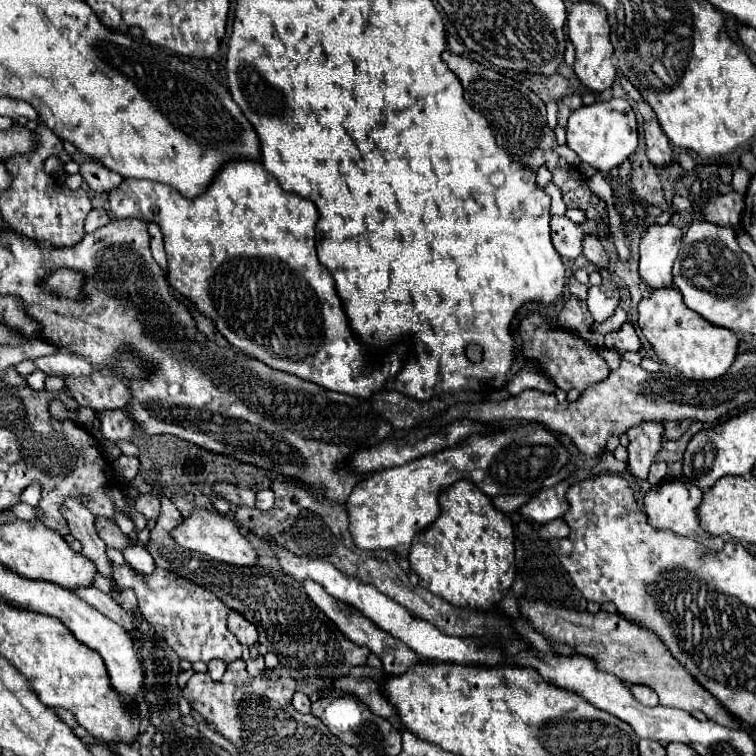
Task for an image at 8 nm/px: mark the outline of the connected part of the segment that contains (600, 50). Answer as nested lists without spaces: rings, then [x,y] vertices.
[[[582,1],[568,5],[570,17],[568,17],[568,37],[572,45],[576,47],[576,61],[574,71],[582,85],[586,85],[590,91],[600,95],[604,89],[612,87],[616,79],[616,67],[612,63],[612,43],[610,43],[610,27],[606,21],[606,11],[600,5]]]

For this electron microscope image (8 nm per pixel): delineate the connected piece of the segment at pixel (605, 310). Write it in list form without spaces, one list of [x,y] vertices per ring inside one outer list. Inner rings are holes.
[[[606,281],[606,283],[598,285],[598,287],[590,287],[586,303],[588,303],[588,309],[590,309],[592,317],[594,317],[594,321],[602,323],[614,313],[614,309],[620,303],[618,287],[614,283],[610,283],[610,281]]]

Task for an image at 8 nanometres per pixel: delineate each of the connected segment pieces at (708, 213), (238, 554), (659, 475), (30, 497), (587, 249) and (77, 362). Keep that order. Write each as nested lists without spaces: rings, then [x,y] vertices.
[[[732,191],[726,195],[714,195],[704,201],[702,213],[710,223],[720,223],[720,227],[734,227],[740,223],[744,207],[744,195]]]
[[[196,507],[188,517],[184,517],[182,523],[174,531],[170,531],[170,537],[180,547],[198,551],[202,555],[208,555],[212,559],[218,559],[218,561],[224,561],[230,565],[254,565],[256,557],[258,557],[254,545],[244,535],[240,535],[240,531],[232,519],[228,519],[216,511],[208,511],[204,507]]]
[[[654,463],[650,467],[650,475],[648,475],[648,483],[650,485],[658,485],[666,479],[666,473],[668,473],[668,465],[666,463]]]
[[[36,483],[30,485],[30,487],[24,491],[22,501],[28,503],[28,505],[32,505],[32,507],[36,507],[36,503],[40,501],[40,485],[36,485]]]
[[[586,237],[584,239],[584,257],[594,263],[600,271],[608,269],[608,253],[604,251],[602,243],[596,237]]]
[[[66,351],[50,357],[42,357],[36,361],[36,367],[42,369],[46,375],[90,375],[92,365],[86,363],[86,359],[78,359],[76,355],[68,357]]]

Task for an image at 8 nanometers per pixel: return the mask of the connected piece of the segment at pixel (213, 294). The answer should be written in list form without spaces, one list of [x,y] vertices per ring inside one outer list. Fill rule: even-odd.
[[[236,161],[226,165],[216,175],[212,187],[196,199],[186,199],[164,183],[126,179],[120,189],[108,195],[108,201],[114,217],[140,215],[144,221],[154,219],[160,225],[168,255],[168,281],[182,295],[192,299],[234,347],[254,355],[268,367],[314,381],[332,391],[370,397],[404,365],[406,345],[390,347],[386,359],[382,359],[382,367],[366,375],[370,355],[350,331],[340,297],[336,295],[334,279],[316,255],[318,209],[310,199],[282,191],[278,181],[260,163]]]

